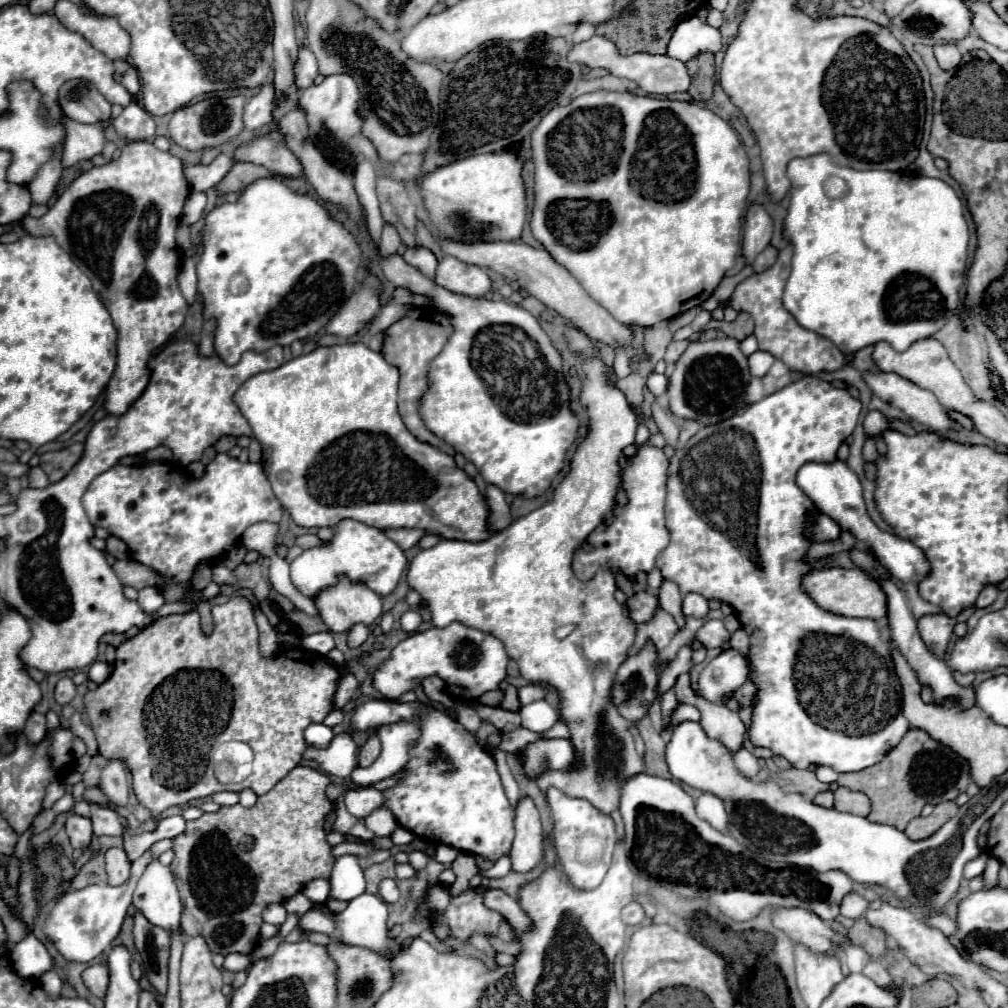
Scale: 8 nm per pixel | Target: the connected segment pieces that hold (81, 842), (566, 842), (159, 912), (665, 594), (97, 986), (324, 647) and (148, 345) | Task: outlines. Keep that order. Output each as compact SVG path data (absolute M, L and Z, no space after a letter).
M69 812L65 830L67 830L67 836L69 836L73 848L81 848L83 850L91 842L91 838L93 838L91 820L87 820L83 816L75 816L73 812Z
M549 788L547 802L551 810L551 820L553 820L557 854L567 878L571 880L573 886L581 890L597 888L609 870L609 858L617 840L617 826L613 818L607 814L601 814L587 800L569 798L557 788Z
M159 860L147 864L135 888L133 906L155 926L163 926L165 930L179 928L183 906L169 866Z
M663 580L663 586L659 588L659 608L673 614L677 624L683 626L683 614L681 614L681 602L683 602L683 594L679 592L677 584L671 580Z
M95 964L95 966L87 966L81 974L83 978L83 984L99 998L105 998L105 992L107 992L107 984L109 984L109 970L107 966L101 966L101 964Z
M311 634L311 636L301 638L301 646L311 650L311 652L327 656L335 648L335 642L333 642L333 638L329 634Z
M145 140L143 142L129 142L129 144L123 146L123 152L121 152L121 156L117 160L113 160L113 162L101 166L101 168L91 168L89 172L85 172L79 178L75 178L71 182L71 186L57 198L57 202L53 206L49 206L49 212L45 216L41 216L41 218L25 216L25 220L23 220L23 228L25 228L27 234L31 234L31 236L49 236L49 234L53 234L55 236L57 244L63 250L67 250L71 254L71 260L81 268L81 272L91 278L95 292L99 294L101 302L105 304L105 308L109 310L109 314L113 318L113 324L115 324L119 336L117 336L117 366L115 366L115 372L113 372L113 376L111 376L111 380L107 384L107 398L105 398L105 408L107 408L109 414L123 414L143 394L145 386L149 384L149 368L147 368L149 356L153 354L155 348L159 348L161 344L169 342L175 336L175 332L185 322L187 302L185 302L185 298L183 298L183 294L181 294L181 290L177 286L179 254L177 254L177 244L175 244L175 230L179 226L181 210L183 210L183 204L185 204L187 196L189 196L189 184L187 184L185 174L183 174L183 162L179 158L169 156L169 152L163 152L163 150L155 148L151 142L145 142Z

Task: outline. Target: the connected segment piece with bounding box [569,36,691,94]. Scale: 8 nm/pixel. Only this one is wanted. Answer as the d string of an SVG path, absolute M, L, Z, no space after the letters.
M593 36L591 40L585 40L581 44L571 44L571 52L569 58L573 62L585 64L589 68L605 68L609 74L619 76L619 78L627 78L633 80L639 88L643 88L649 94L675 94L675 92L687 92L689 88L689 74L683 62L669 58L669 56L659 56L659 54L645 54L645 52L637 52L637 54L621 54L613 42L609 42L603 36Z

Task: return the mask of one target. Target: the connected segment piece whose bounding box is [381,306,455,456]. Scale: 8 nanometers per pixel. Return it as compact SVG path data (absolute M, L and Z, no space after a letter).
M423 306L423 308L411 308L405 312L403 318L399 318L397 322L393 322L383 334L383 358L397 366L401 378L399 378L399 414L403 418L403 424L407 426L407 430L419 438L419 442L425 442L425 444L431 444L439 450L443 450L445 454L449 456L455 456L455 450L451 446L447 446L441 438L437 438L435 434L431 434L421 418L419 418L419 398L425 394L427 390L427 368L429 368L429 362L441 352L441 348L445 346L449 334L451 334L451 324L449 320L443 316L443 314L435 314L435 308L429 308L429 306Z

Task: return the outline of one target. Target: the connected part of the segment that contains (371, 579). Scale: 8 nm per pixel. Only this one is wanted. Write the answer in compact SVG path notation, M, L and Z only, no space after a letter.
M341 520L335 526L335 538L331 542L323 542L317 548L305 550L291 562L291 582L301 594L315 598L317 592L333 586L337 578L345 574L353 582L367 584L379 596L387 596L397 586L405 568L407 558L403 550L393 540L389 540L379 528L363 526L355 520Z

